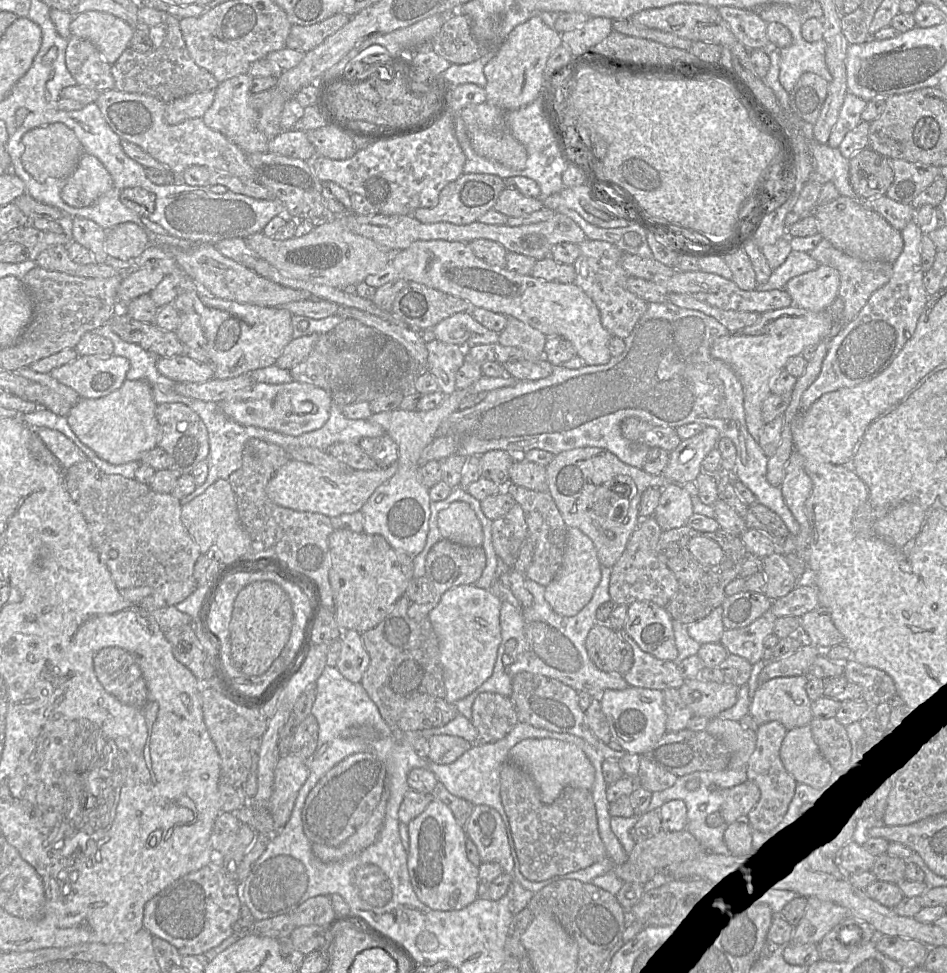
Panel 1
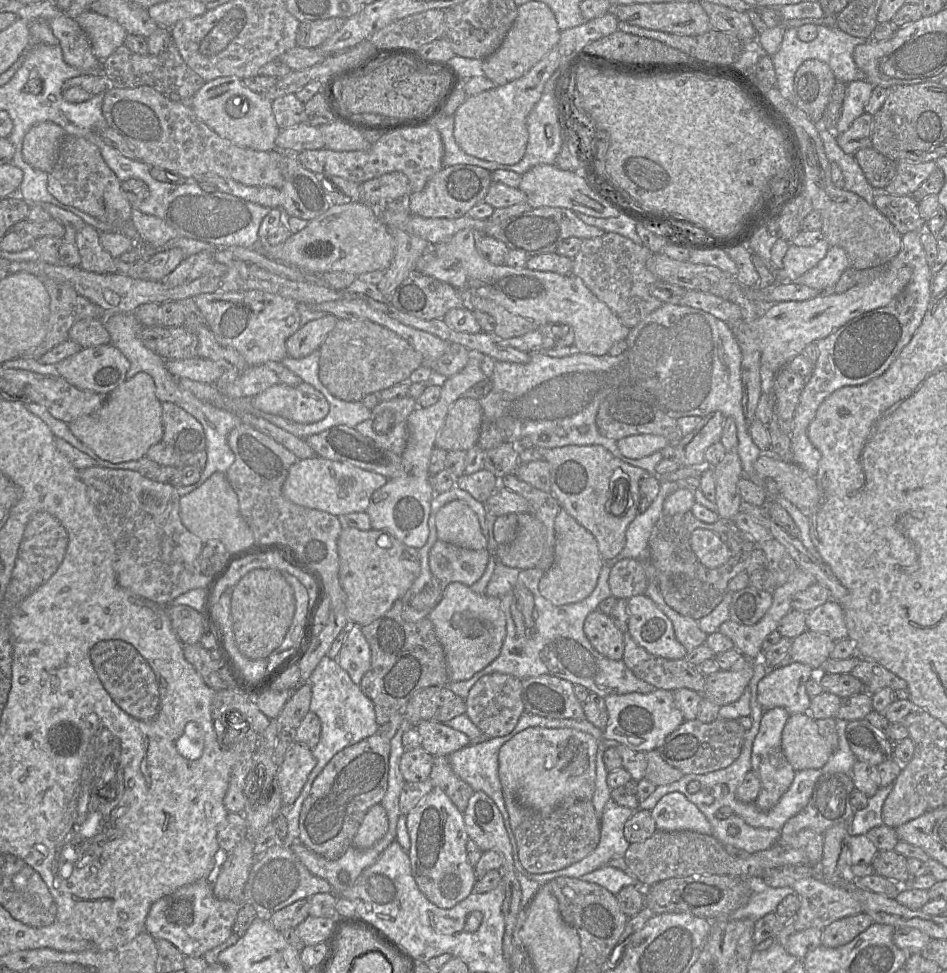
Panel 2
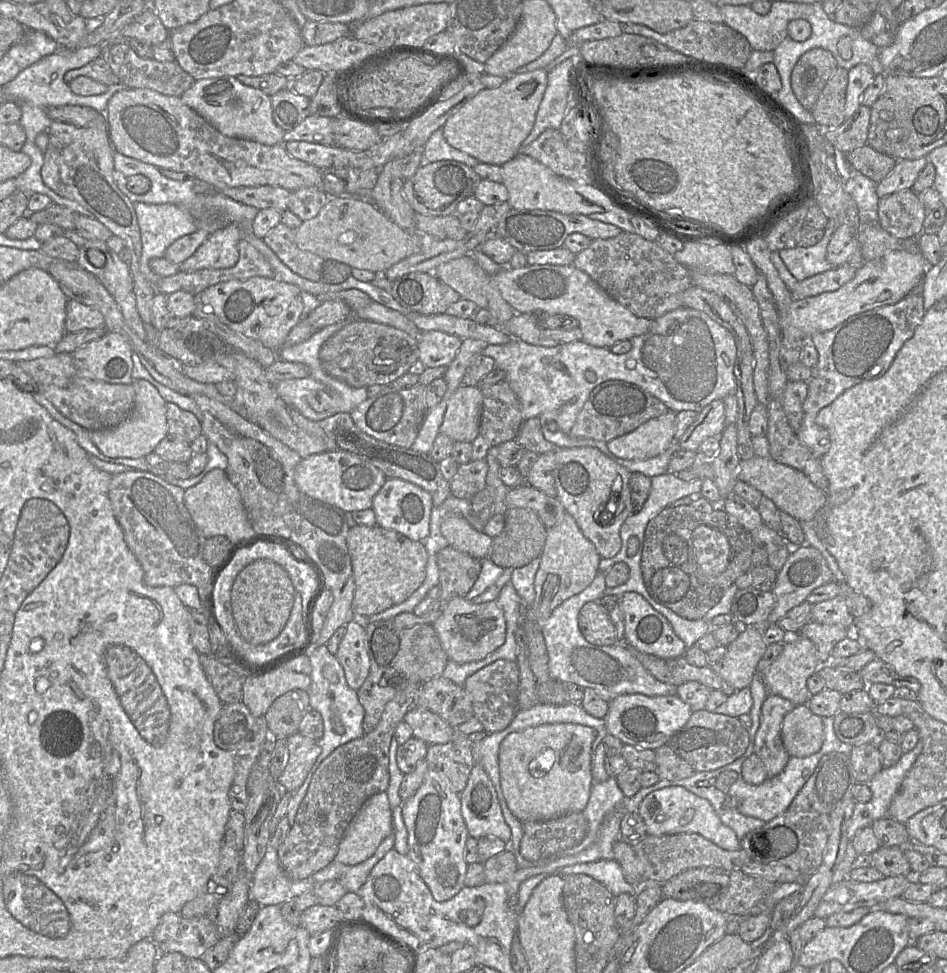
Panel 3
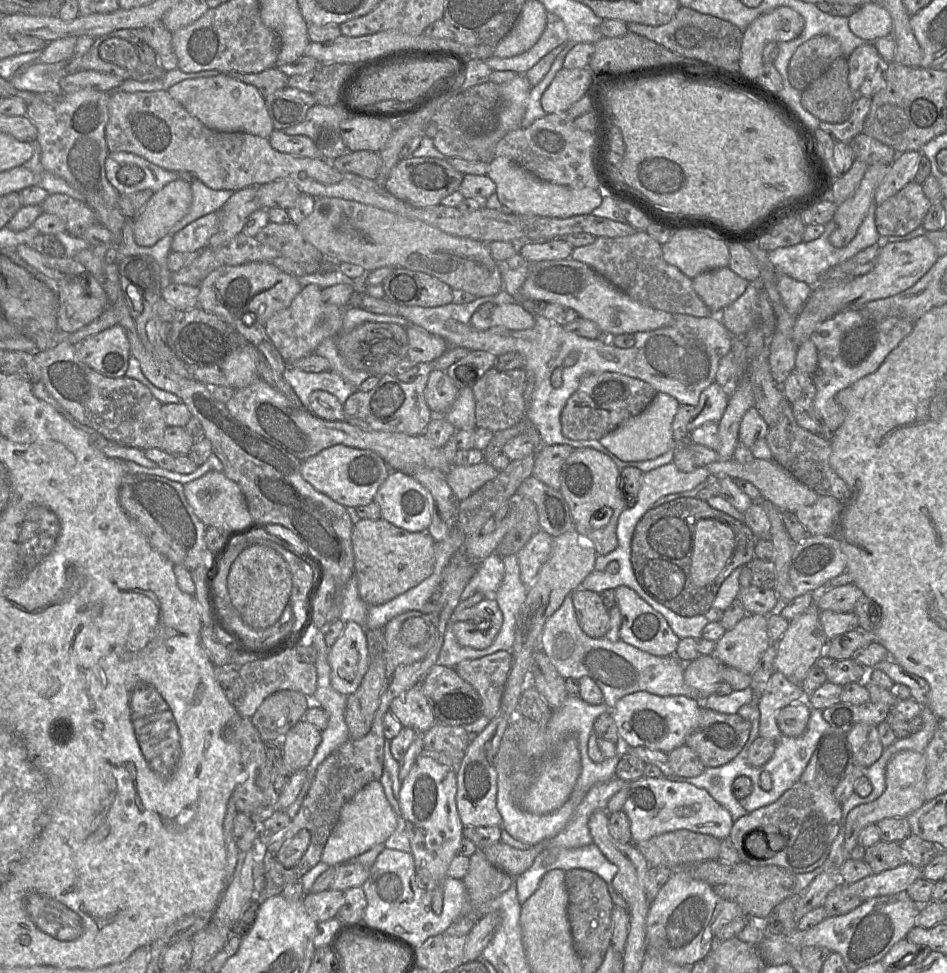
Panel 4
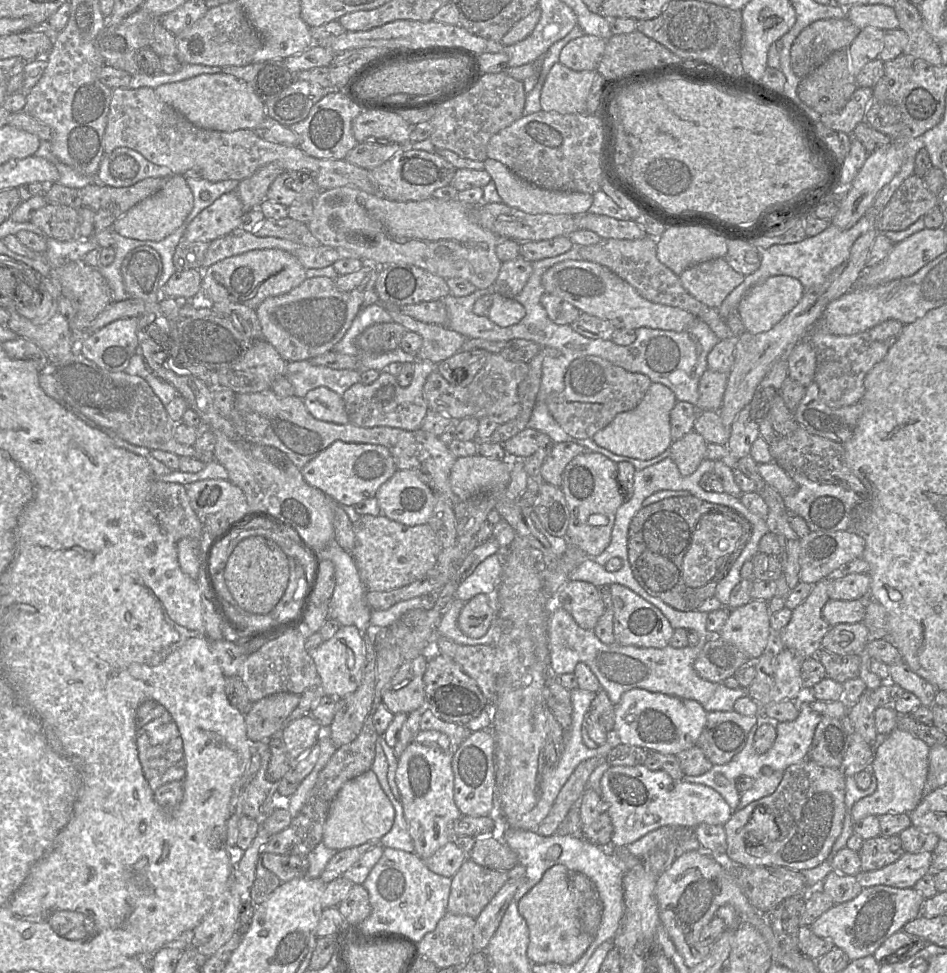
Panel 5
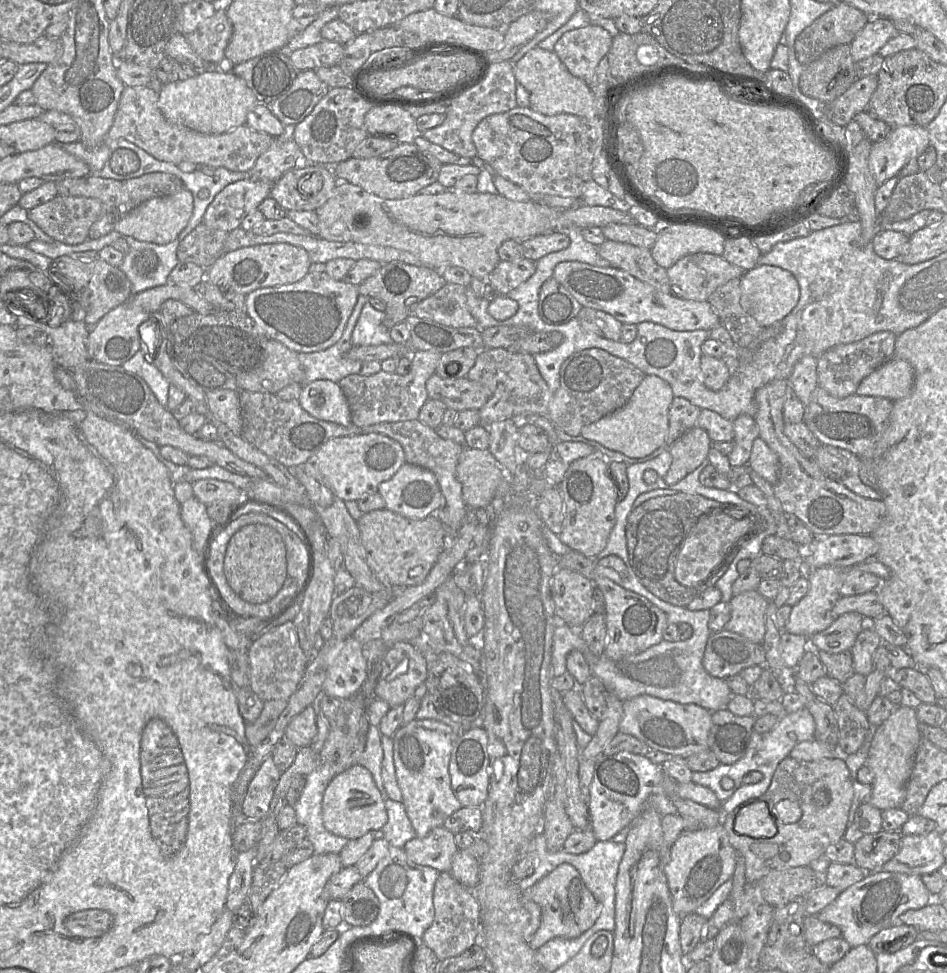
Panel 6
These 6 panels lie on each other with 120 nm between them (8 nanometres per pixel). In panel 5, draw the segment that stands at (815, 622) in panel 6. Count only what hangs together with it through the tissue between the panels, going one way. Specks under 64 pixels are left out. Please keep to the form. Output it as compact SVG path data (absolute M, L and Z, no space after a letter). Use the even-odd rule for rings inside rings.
M831 578L815 583L810 595L792 610L788 624L779 632L779 644L802 658L821 649L821 641L831 626L822 617L822 608L830 599Z

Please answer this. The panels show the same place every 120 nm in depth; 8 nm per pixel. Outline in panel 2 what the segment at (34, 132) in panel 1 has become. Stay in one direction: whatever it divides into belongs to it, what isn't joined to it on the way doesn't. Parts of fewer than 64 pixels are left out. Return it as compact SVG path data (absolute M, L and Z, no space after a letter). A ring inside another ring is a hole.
M46 121L33 125L24 137L22 156L31 167L49 173L67 134L59 125Z

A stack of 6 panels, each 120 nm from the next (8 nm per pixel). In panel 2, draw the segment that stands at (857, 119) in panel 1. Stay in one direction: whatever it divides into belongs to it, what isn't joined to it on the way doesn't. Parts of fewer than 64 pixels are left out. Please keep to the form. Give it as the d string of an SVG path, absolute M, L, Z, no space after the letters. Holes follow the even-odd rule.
M856 80L847 84L840 116L834 127L836 135L847 131L853 121L864 113L864 107L870 99L873 88L866 80Z

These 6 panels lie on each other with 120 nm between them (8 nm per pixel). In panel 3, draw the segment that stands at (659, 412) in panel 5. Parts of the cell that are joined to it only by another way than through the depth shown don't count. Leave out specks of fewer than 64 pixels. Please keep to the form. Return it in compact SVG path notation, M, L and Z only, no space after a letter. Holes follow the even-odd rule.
M668 410L635 430L607 442L607 447L615 456L626 460L655 457L676 441L676 414Z

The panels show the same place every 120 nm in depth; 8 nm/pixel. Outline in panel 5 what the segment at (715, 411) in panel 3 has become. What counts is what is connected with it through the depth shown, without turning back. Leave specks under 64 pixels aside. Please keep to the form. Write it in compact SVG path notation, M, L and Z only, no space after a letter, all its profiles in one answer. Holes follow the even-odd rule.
M707 369L699 381L698 411L716 411L722 407L728 375Z

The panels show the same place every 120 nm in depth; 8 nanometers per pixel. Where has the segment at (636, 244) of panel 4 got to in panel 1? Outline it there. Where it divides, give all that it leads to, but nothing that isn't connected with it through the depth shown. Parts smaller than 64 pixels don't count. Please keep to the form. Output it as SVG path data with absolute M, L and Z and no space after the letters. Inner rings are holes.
M585 239L579 243L580 253L573 263L574 283L596 304L601 323L613 337L627 338L648 308L648 302L626 289L628 275L621 265L623 252L614 244Z

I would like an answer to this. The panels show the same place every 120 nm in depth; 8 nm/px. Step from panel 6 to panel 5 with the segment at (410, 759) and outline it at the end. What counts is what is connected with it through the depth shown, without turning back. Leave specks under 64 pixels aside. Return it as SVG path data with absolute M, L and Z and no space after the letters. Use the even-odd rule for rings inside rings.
M435 730L420 731L398 757L396 784L414 853L422 860L453 841L453 824L462 815L454 802L452 757L448 736Z

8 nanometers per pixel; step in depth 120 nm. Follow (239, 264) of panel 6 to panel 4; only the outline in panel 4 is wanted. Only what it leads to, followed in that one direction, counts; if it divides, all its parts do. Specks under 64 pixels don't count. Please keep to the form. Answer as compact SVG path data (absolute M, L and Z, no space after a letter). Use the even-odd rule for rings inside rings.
M250 262L237 266L221 266L211 272L201 283L198 306L215 314L233 326L233 319L244 312L251 312L262 323L276 313L288 308L303 289L298 279L274 265Z

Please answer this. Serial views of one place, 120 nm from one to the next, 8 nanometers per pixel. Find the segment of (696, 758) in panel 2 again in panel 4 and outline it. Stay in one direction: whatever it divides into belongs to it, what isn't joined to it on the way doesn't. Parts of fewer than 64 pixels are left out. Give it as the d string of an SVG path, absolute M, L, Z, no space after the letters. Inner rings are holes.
M700 707L699 721L695 729L686 737L684 745L690 747L705 768L720 767L733 760L749 739L751 722L738 714L726 714Z

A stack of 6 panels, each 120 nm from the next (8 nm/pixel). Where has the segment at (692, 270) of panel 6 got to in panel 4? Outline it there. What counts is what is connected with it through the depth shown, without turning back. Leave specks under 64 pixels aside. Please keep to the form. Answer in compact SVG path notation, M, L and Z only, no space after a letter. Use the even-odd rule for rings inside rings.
M729 266L703 272L692 279L693 289L712 314L719 314L731 305L748 284L749 281L738 276Z

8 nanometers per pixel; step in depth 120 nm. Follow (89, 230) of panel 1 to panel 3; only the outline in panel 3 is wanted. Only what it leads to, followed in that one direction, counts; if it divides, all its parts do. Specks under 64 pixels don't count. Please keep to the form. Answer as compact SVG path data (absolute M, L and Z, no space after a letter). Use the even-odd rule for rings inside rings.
M85 240L85 243L79 248L78 258L74 264L91 273L98 279L98 281L114 298L126 325L141 340L147 340L144 323L137 311L135 295L133 293L132 276L129 266L122 262L116 253L108 249L106 242L101 240Z

